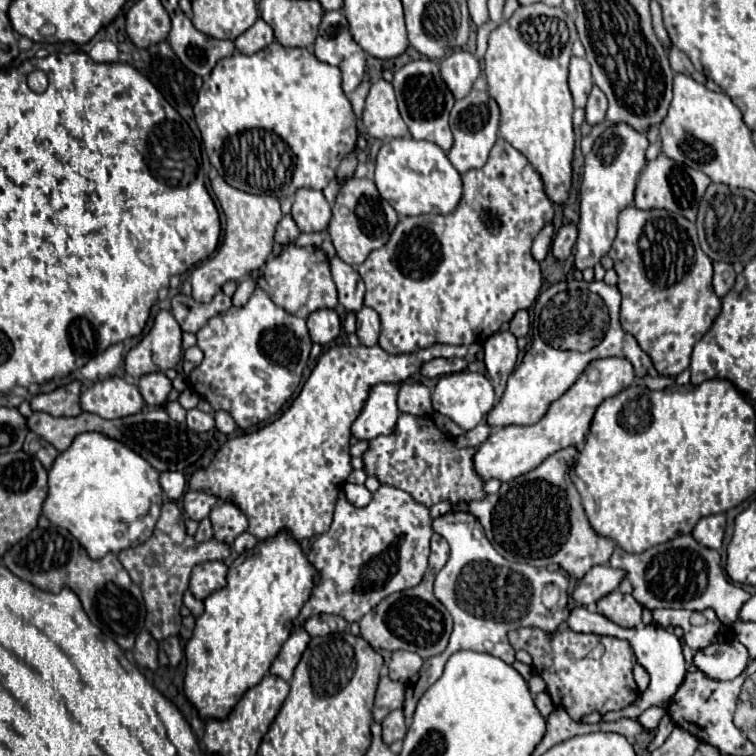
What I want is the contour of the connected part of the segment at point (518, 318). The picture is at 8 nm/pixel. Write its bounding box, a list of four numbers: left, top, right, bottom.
[510,310,530,338]

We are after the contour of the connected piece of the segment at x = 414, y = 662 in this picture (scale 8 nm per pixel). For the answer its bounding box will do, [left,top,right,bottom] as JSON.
[388,650,422,682]

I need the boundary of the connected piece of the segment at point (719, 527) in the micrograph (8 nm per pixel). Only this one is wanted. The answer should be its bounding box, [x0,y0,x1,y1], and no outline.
[692,514,726,550]

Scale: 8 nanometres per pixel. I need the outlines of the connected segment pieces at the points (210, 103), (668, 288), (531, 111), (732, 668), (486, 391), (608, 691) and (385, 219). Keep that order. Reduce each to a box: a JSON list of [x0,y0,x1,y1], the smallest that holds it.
[[194,42,358,200],[608,206,720,376],[484,4,578,204],[692,640,748,680],[432,372,496,430],[508,628,638,722],[328,178,398,266]]

